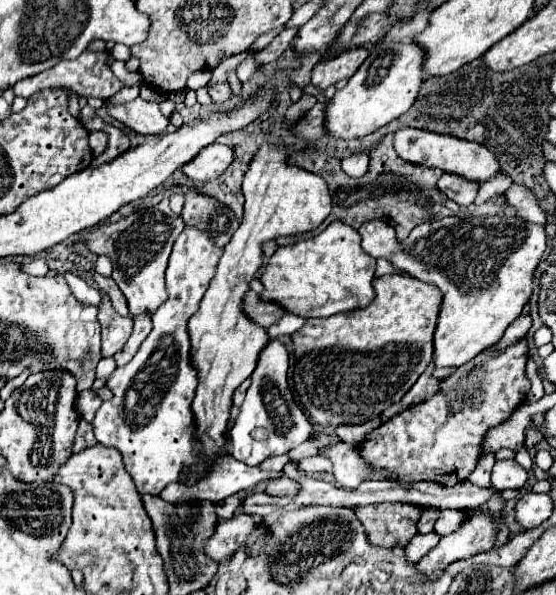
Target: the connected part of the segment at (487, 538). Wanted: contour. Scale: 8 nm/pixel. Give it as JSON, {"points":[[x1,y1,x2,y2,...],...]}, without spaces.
{"points":[[490,514,472,516,456,532,444,536,436,548,432,548,420,562,418,570,428,578,438,578,442,570,454,562,468,558,476,552,490,550,494,546,494,524,490,524]]}

